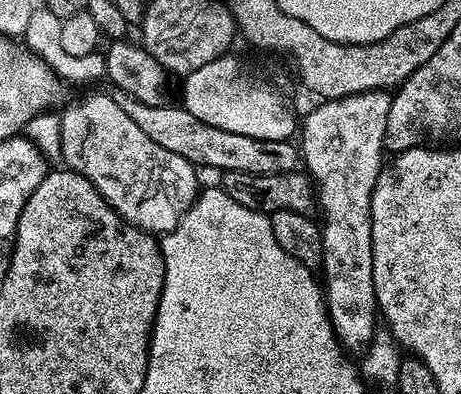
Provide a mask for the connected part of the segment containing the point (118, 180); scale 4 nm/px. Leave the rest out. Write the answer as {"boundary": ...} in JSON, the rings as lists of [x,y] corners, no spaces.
{"boundary":[[[109,92],[86,93],[68,105],[60,113],[61,160],[65,168],[88,178],[129,225],[151,235],[172,232],[199,195],[199,170],[188,159],[176,155],[176,151],[160,147],[160,143],[136,127]]]}

